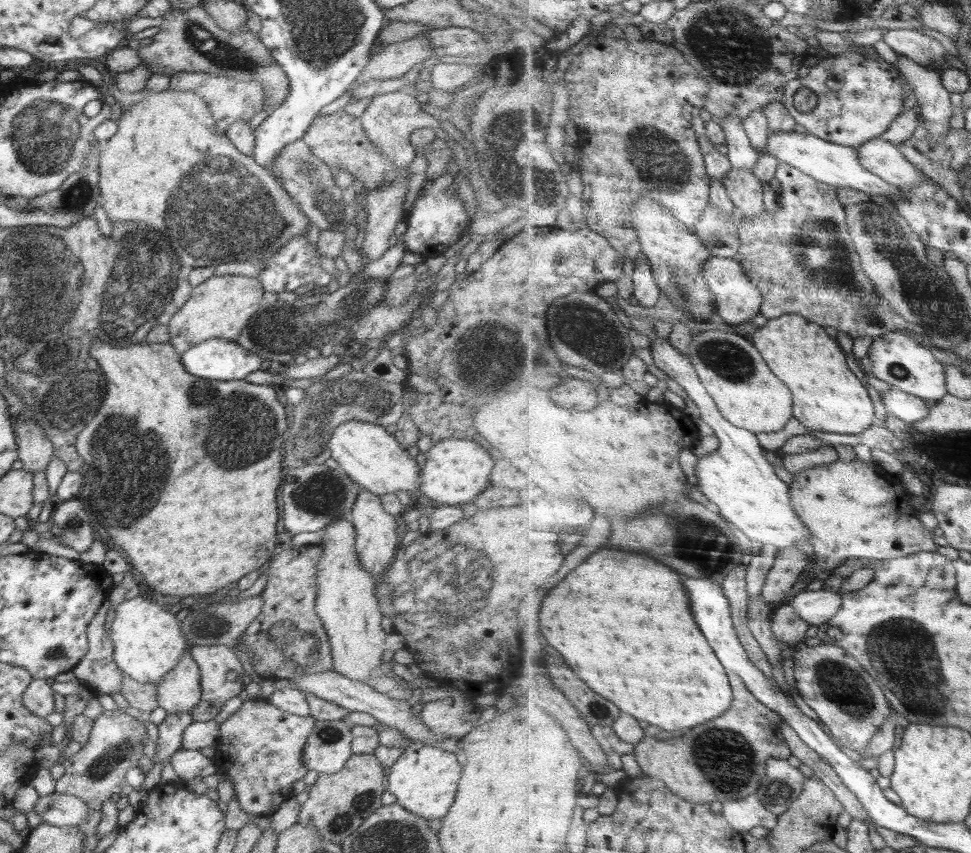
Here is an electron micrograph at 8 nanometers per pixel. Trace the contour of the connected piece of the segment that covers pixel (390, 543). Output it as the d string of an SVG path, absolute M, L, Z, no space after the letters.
M360 489L351 512L351 523L356 531L355 551L360 564L371 574L375 584L383 578L385 570L393 561L395 550L400 545L401 535L396 532L400 517L387 513L381 505L380 497L367 489Z

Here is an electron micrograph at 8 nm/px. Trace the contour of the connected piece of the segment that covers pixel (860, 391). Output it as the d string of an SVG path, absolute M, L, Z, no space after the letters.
M785 314L759 328L751 339L766 356L770 368L794 392L796 418L813 430L860 434L876 420L874 400L864 382L850 370L844 350L826 328L799 314Z

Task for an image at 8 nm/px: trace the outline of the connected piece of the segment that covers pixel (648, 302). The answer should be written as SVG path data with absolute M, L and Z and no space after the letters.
M643 252L634 265L630 266L630 275L634 284L634 296L639 298L642 306L657 306L664 294L657 279L654 277L654 268Z

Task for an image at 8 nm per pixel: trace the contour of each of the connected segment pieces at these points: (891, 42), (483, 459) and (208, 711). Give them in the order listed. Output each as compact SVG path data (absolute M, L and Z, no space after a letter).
M890 29L884 41L897 53L910 56L925 67L942 67L946 62L946 48L942 43L918 29Z
M445 438L433 444L425 452L426 463L419 474L419 488L424 494L423 503L452 506L472 502L488 486L488 476L494 466L494 460L482 446L482 441L457 438Z
M196 646L190 648L190 656L197 662L200 670L200 685L202 696L200 702L189 712L194 721L209 721L216 718L223 704L233 696L237 696L245 688L242 677L244 675L243 666L234 654L233 648L216 646Z

